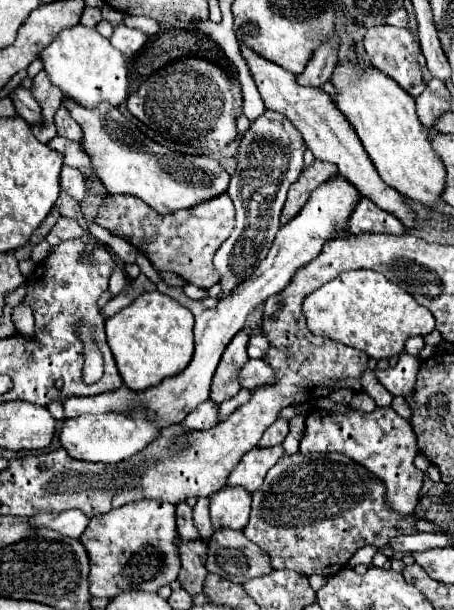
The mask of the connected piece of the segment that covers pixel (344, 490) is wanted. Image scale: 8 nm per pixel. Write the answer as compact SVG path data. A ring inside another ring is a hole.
M297 452L293 456L283 456L251 496L251 518L241 532L267 552L275 570L295 570L303 576L333 576L347 566L349 558L359 548L367 544L383 548L383 544L399 534L417 532L415 522L419 518L415 514L399 516L387 506L385 484L343 454ZM317 510L335 514L317 520ZM283 524L309 526L291 528Z

